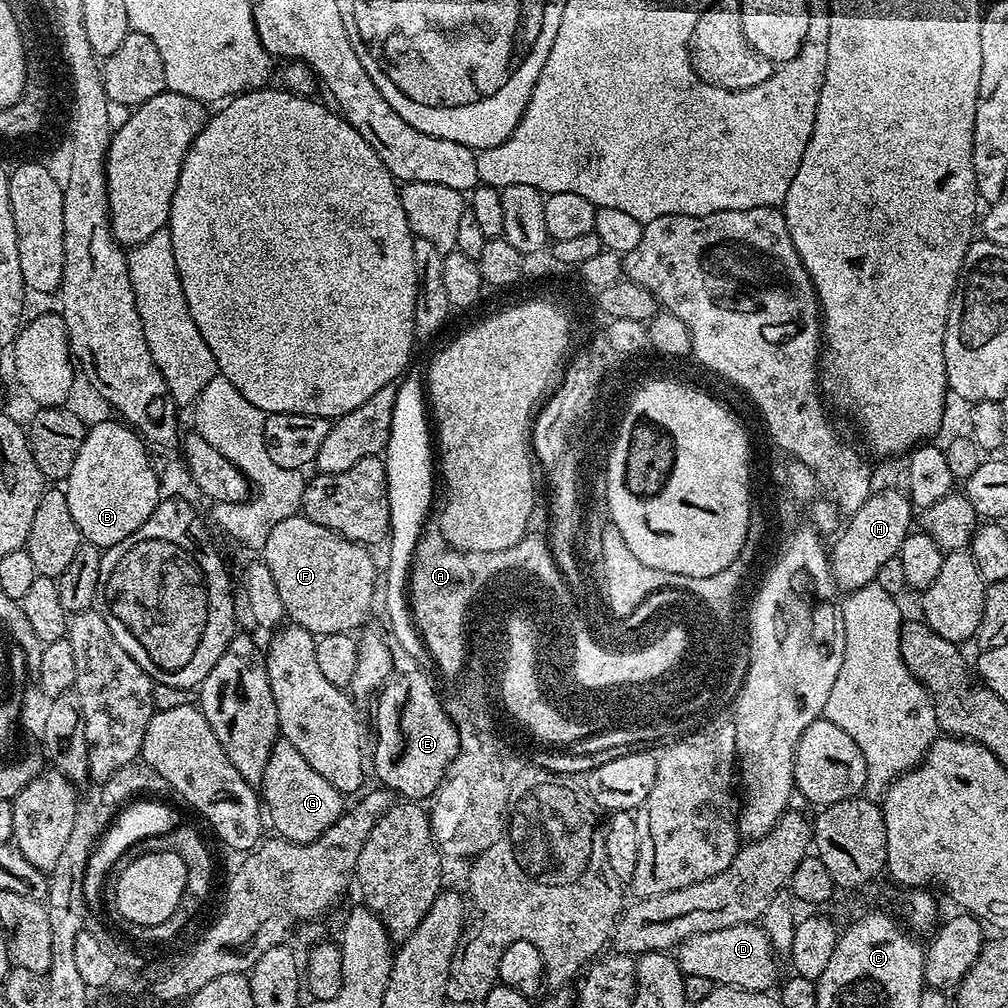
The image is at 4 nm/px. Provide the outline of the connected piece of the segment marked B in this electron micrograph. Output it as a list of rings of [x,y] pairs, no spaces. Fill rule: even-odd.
[[[104,420],[85,431],[82,450],[66,481],[70,514],[74,514],[81,537],[101,550],[134,534],[162,499],[145,441],[127,423],[120,423]]]

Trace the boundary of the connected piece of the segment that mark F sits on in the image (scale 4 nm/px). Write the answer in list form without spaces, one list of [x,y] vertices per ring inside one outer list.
[[[297,514],[282,518],[270,529],[262,559],[278,586],[287,619],[319,638],[339,632],[355,633],[368,616],[372,599],[378,596],[376,560],[363,544],[344,540],[336,532],[318,526]]]

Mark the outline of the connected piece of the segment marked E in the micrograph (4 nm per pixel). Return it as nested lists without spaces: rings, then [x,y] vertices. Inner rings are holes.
[[[413,670],[409,676],[393,679],[384,685],[382,691],[375,697],[376,703],[376,754],[372,762],[376,766],[376,776],[381,785],[392,789],[397,797],[408,802],[423,801],[429,794],[435,792],[448,771],[452,761],[461,751],[459,730],[450,715],[449,709],[436,700],[437,689],[427,680],[425,673]],[[396,704],[404,704],[400,708],[400,716],[396,713]]]

